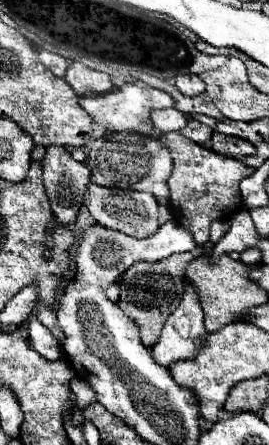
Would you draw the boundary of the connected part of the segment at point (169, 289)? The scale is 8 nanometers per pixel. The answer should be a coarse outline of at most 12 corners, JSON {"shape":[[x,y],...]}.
{"shape":[[205,251],[135,263],[119,307],[155,345],[185,293],[185,269]]}

